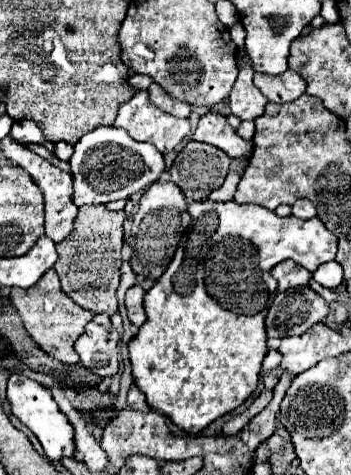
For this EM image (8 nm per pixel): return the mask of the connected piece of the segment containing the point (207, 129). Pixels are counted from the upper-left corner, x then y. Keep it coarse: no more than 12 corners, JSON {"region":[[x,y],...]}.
{"region":[[208,111],[194,139],[220,147],[232,159],[252,147],[228,125]]}

